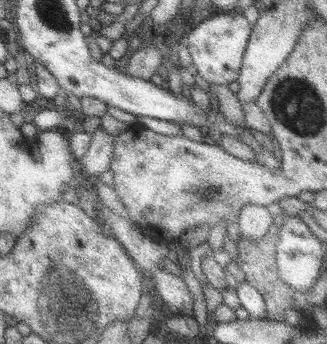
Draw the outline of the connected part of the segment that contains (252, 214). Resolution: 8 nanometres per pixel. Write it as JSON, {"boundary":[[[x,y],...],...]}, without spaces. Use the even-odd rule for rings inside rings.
{"boundary":[[[251,204],[243,206],[237,212],[237,226],[240,240],[258,241],[272,225],[272,216],[266,207],[254,207]]]}

